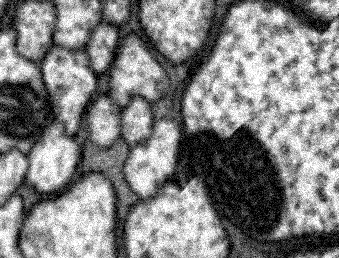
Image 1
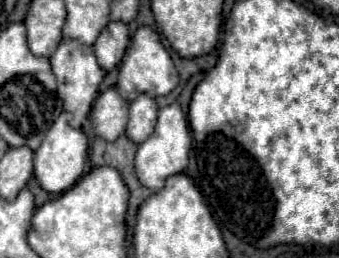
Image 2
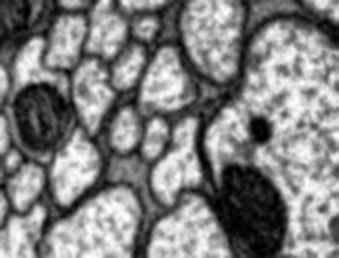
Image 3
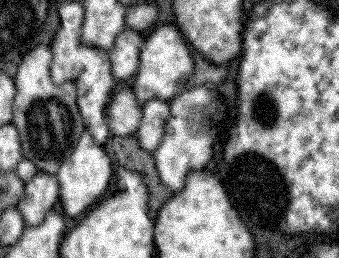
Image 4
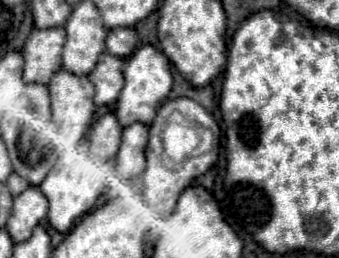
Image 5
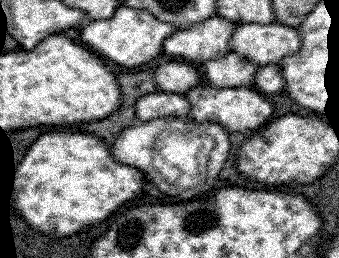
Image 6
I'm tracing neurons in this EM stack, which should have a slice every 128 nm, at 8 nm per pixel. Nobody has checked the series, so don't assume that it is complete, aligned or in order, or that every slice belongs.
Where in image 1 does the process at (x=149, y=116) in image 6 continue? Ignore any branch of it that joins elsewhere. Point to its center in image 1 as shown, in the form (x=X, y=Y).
(x=137, y=119)

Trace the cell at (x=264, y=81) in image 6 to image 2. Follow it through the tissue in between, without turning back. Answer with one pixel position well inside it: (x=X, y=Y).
(x=125, y=6)

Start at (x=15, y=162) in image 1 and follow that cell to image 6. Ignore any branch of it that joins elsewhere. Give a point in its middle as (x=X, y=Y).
(x=95, y=0)

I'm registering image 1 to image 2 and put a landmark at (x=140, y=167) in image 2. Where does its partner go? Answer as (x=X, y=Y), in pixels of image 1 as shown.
(x=133, y=175)

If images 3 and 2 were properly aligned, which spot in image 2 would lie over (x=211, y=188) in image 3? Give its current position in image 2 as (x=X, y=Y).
(x=199, y=170)

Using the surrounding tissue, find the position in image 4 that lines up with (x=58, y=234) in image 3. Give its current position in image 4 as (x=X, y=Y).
(x=71, y=241)

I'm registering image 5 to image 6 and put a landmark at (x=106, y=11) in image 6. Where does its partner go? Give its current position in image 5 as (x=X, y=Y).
(x=40, y=205)

